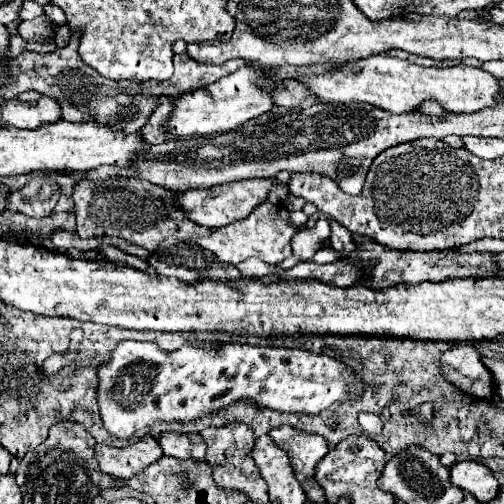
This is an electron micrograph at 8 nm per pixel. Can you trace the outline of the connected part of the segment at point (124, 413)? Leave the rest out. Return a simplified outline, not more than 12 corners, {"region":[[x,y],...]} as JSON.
{"region":[[121,341],[97,367],[123,441],[235,401],[319,415],[365,391],[305,349]]}

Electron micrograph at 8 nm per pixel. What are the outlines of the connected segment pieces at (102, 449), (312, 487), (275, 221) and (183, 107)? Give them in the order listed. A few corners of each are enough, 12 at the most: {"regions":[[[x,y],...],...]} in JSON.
{"regions":[[[151,435],[123,449],[97,445],[103,473],[129,479],[159,461]],[[293,427],[269,437],[289,455],[307,499],[325,503],[315,465],[327,453],[321,435]],[[257,205],[243,221],[195,243],[237,265],[279,263],[297,227],[285,205]],[[259,67],[179,97],[167,131],[231,131],[273,107]]]}

